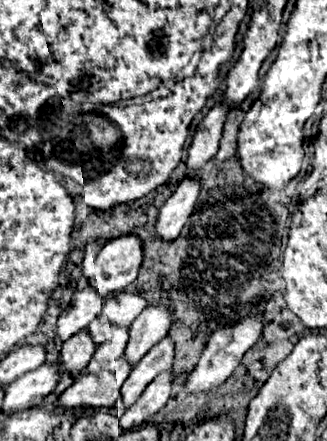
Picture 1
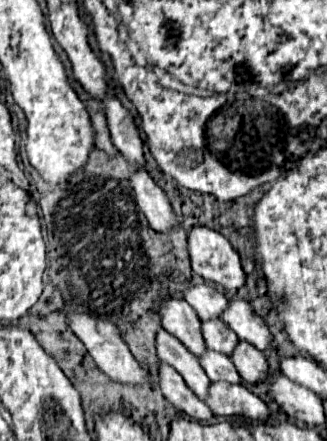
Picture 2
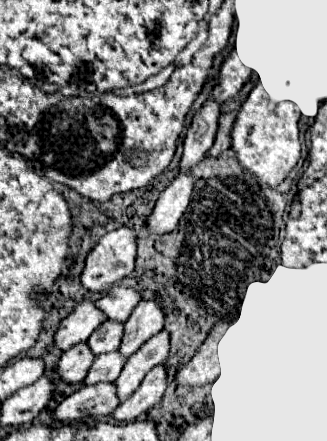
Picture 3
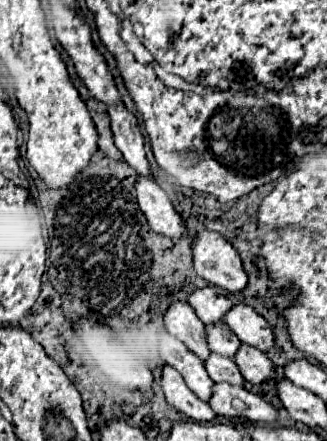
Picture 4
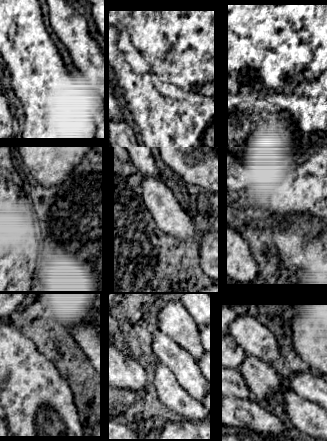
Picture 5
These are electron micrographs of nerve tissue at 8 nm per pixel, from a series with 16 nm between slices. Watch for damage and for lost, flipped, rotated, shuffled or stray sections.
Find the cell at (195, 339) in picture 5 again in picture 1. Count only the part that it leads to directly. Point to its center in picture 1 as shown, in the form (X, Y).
(150, 328)

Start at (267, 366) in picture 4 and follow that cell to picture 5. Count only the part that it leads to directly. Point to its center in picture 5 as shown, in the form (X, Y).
(265, 381)

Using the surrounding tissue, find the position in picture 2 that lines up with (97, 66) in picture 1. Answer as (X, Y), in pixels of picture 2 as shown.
(231, 57)

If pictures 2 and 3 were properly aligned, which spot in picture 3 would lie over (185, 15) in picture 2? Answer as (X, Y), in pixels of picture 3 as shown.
(141, 15)

